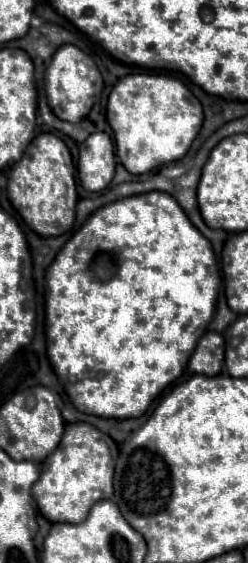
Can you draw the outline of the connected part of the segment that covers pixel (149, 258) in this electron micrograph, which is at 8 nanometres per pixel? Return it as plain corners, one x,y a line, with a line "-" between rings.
167,193
131,195
95,211
46,272
47,357
71,403
97,417
141,417
151,401
183,373
191,349
207,331
222,279
219,270
211,243

